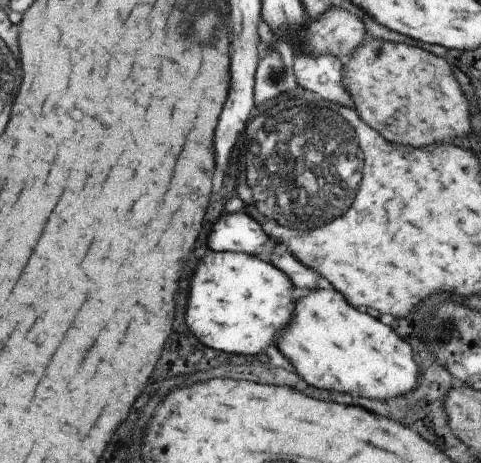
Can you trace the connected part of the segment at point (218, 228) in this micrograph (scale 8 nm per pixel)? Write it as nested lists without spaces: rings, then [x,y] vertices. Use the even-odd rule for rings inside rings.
[[[224,211],[213,220],[206,245],[215,252],[242,252],[248,255],[266,255],[276,241],[269,238],[245,212],[228,213]]]

